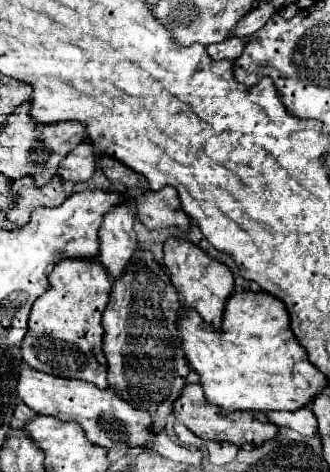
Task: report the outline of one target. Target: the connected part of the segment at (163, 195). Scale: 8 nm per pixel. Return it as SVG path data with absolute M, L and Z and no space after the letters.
M163 187L159 191L147 191L135 197L137 219L149 229L179 227L189 229L189 217L181 209L177 191L173 187Z

